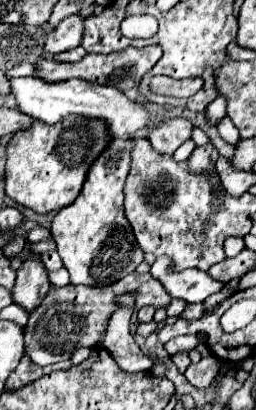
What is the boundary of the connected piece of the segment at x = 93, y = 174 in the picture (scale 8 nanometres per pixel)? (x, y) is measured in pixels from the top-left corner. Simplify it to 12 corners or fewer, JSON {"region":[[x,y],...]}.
{"region":[[134,139],[90,165],[52,237],[72,283],[106,285],[144,253],[124,215]]}

